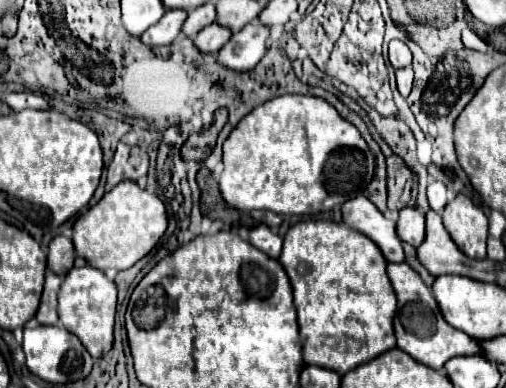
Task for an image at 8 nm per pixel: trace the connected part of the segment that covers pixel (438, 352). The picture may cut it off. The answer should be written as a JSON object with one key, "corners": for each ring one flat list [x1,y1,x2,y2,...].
{"corners":[[387,263,387,277,397,295,397,315,393,321,393,329,397,337,397,347,401,351,409,353,417,363,429,365,431,369,441,369,451,357,457,357,457,355,481,353,479,343,475,339,445,323,429,287,407,263,399,263,399,265]]}

